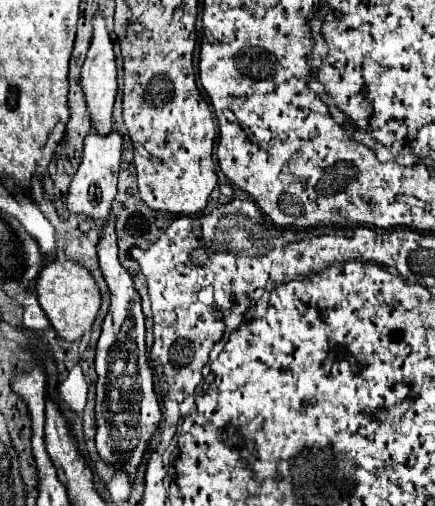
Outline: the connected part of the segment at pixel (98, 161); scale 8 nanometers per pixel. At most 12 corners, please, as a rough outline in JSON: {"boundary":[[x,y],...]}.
{"boundary":[[90,127],[68,193],[98,227],[116,195],[122,135]]}

